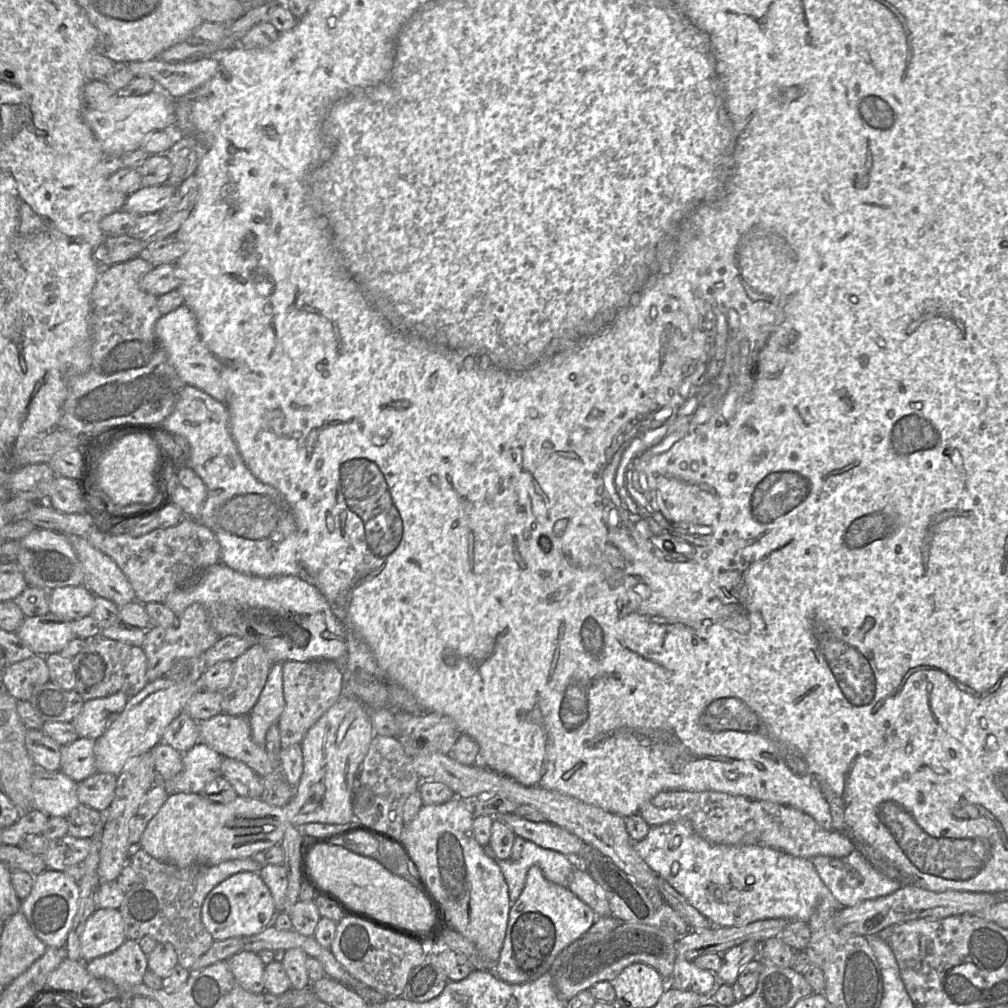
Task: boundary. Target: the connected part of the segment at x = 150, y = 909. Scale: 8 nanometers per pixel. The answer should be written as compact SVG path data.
M139 847L128 863L140 876L140 883L125 893L119 907L127 939L138 941L144 936L150 936L158 943L170 943L177 952L178 964L188 970L214 942L201 917L202 905L208 893L236 873L259 873L263 867L251 857L228 860L215 866L178 867L153 858Z

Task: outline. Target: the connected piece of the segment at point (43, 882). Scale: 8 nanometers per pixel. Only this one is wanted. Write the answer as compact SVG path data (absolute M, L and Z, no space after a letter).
M47 868L34 877L31 892L21 902L21 911L35 935L47 947L65 948L68 934L78 910L79 894L78 882L64 871Z

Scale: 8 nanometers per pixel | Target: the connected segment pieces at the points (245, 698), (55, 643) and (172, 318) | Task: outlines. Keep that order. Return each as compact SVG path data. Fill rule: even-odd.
M253 644L233 661L229 686L222 691L222 713L248 715L267 681L271 662L260 644Z
M52 613L42 616L25 617L15 633L35 655L46 657L61 652L76 637L72 630L73 621L75 620L70 620Z
M185 304L161 316L155 325L157 338L186 385L203 390L221 403L227 403L228 390L221 376L221 364L201 339L197 320Z

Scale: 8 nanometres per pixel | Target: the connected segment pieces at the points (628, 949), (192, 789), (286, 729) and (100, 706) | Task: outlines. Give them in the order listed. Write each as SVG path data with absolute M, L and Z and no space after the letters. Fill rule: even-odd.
M622 922L608 934L587 932L559 953L548 972L553 977L559 998L563 1001L569 1001L598 982L613 982L623 969L634 963L644 963L654 968L668 986L677 958L676 940L647 924Z
M203 742L183 753L182 770L170 780L161 783L168 794L199 793L221 775L223 756Z
M326 659L284 662L283 693L285 707L278 719L282 749L301 744L308 730L344 694L341 662Z
M122 691L105 697L85 701L80 713L71 723L79 738L93 740L102 736L123 712L129 697Z

